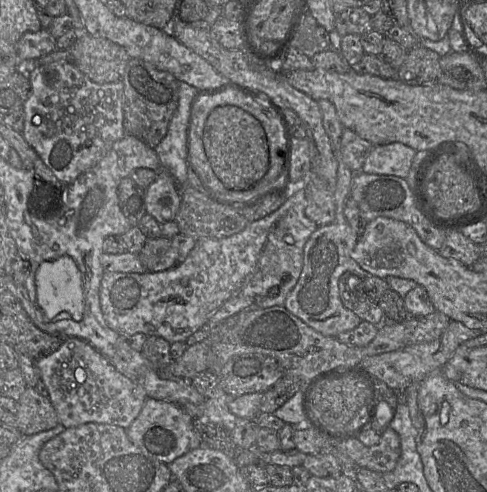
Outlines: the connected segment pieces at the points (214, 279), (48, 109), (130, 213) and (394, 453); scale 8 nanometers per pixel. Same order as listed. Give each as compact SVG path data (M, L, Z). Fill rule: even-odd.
M295 187L293 190L287 189L285 192L286 201L272 214L260 220L252 222L243 231L230 237L221 239L200 238L185 261L177 264L175 267L169 270L161 272L146 271L145 273L122 273L105 271L100 284L100 304L105 322L108 327L125 338L128 338L137 333L143 333L147 336L162 337L169 343L185 342L190 335L198 331L203 326L217 325L241 311L265 309L273 306L284 306L288 294L297 284L297 281L302 272L304 246L310 236L318 228L317 224L310 220L305 214L307 200L304 187ZM284 275L288 275L288 280L286 282L283 282ZM257 296L263 296L263 301L261 301L258 306L254 304Z
M38 61L31 66L29 79L32 89L30 96L23 106L25 113L25 122L23 135L27 142L35 149L46 166L52 171L57 180L64 185L71 185L80 175L93 168L112 148L113 144L126 135L124 128L124 83L122 80L111 83L99 84L92 81L71 61L56 61L48 64L38 64Z
M130 176L123 178L118 185L119 205L131 226L138 226L142 217L147 214L145 190Z
M390 427L382 434L377 445L367 447L359 439L349 439L337 445L358 467L386 473L392 471L401 455L400 436Z

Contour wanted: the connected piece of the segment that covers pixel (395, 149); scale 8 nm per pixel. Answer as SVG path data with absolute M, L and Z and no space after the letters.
M399 142L374 146L361 171L406 179L416 153L416 150Z

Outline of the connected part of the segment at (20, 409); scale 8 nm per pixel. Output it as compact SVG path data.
M34 387L25 389L17 400L16 427L23 436L50 430L59 424L56 411L49 400Z

